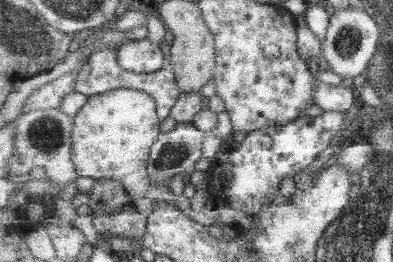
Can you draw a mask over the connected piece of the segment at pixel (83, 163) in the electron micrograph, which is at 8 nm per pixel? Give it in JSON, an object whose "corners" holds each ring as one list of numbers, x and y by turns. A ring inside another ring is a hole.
{"corners":[[131,88,109,90,89,97,87,104,73,119,72,161,76,164,79,176,118,180,125,185,134,201,143,198,154,201,169,196,163,196,158,191,159,186,148,173,152,147,162,134,157,102,151,94]]}

